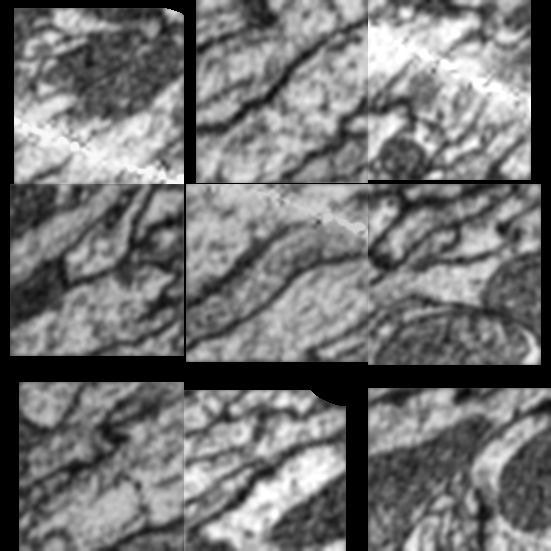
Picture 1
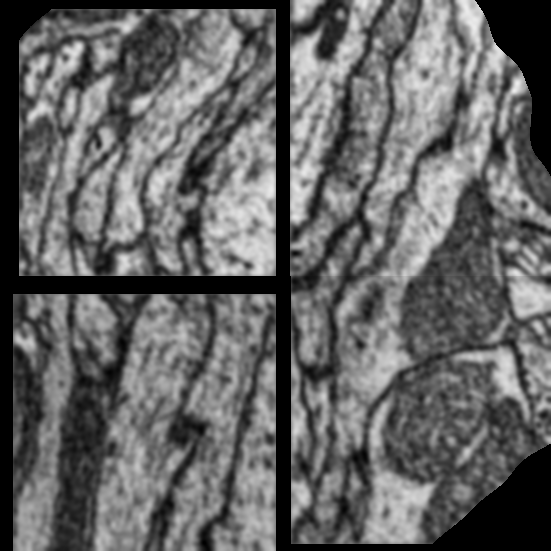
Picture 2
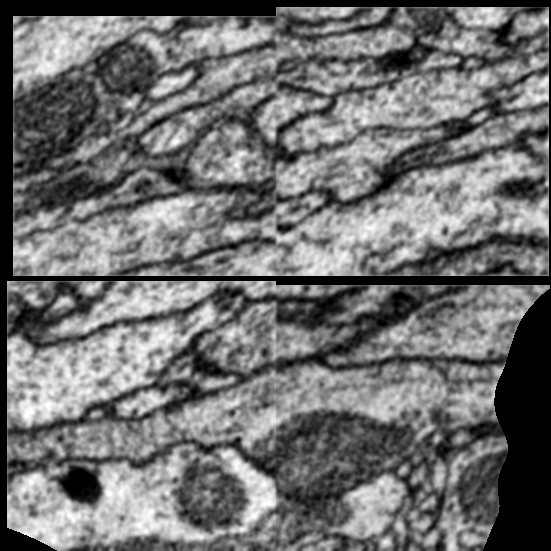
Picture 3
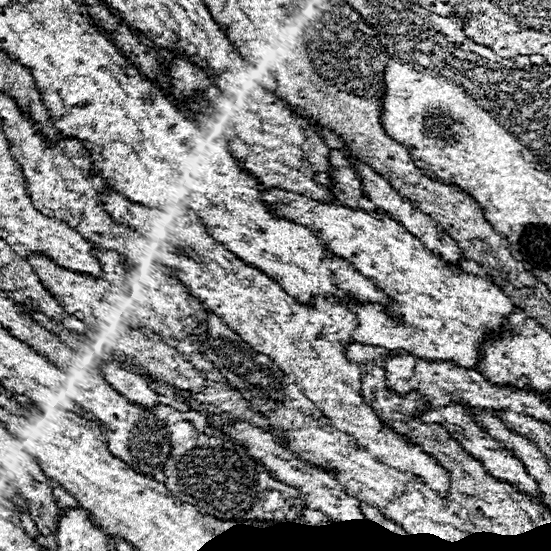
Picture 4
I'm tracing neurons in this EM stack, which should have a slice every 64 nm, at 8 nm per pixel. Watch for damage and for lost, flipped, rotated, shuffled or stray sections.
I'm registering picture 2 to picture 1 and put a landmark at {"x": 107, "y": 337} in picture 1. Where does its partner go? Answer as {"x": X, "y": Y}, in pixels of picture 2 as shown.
{"x": 181, "y": 381}

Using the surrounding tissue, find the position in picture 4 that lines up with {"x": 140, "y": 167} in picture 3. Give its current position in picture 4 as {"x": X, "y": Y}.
{"x": 224, "y": 376}

